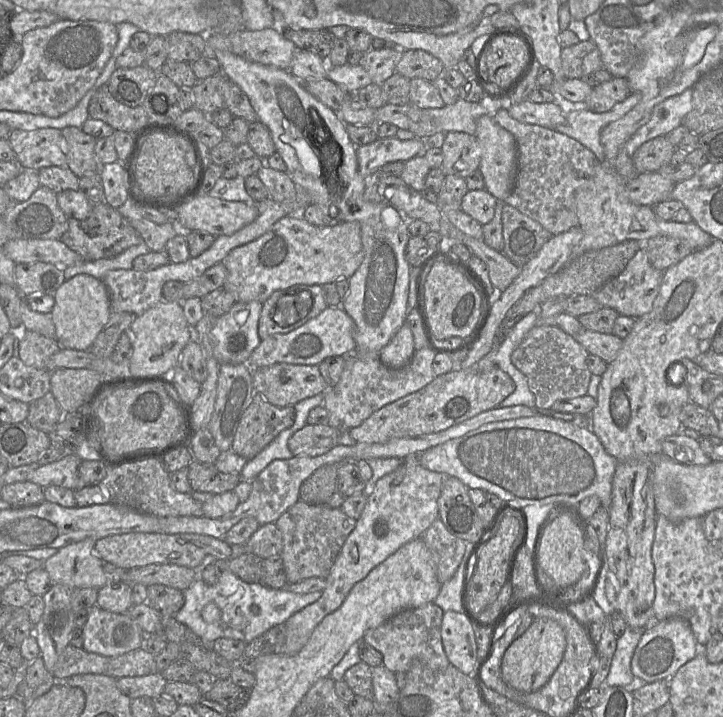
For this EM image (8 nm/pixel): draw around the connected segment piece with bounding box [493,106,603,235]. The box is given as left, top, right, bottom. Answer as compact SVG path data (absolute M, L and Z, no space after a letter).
M507 107L493 108L493 118L513 134L517 144L517 177L506 204L537 221L552 235L578 226L576 194L592 188L593 181L598 182L603 161L569 135L516 120Z

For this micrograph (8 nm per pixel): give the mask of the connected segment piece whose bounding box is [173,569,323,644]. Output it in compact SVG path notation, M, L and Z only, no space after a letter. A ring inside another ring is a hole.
M224 569L221 571L220 577L215 584L208 585L201 579L197 578L186 590L184 590L184 604L173 617L176 621L190 628L202 641L206 643L212 644L219 638L233 638L249 643L273 626L285 623L289 617L304 607L316 602L322 596L322 592L323 591L316 591L307 594L297 594L289 591L287 588L272 589L262 585L261 583L247 583L230 570ZM208 603L215 603L221 610L220 618L211 624L206 623L201 617L201 610ZM252 605L258 607L257 613L252 612Z

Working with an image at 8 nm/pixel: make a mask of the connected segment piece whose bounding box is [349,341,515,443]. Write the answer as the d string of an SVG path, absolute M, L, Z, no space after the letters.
M497 341L495 347L481 360L468 368L455 368L446 374L436 376L432 382L422 389L408 394L374 412L361 425L351 428L349 435L356 443L386 443L393 439L418 437L438 433L484 411L496 408L515 390L511 377L495 363Z

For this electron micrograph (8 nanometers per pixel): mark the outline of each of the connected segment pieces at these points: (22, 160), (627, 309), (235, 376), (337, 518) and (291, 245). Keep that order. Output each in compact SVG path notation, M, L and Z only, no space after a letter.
M14 129L7 139L15 153L15 161L22 169L39 171L42 168L67 164L66 149L59 129Z
M643 244L619 275L612 278L591 295L602 307L612 308L619 315L638 319L651 311L659 292L662 274L662 271L651 265Z
M223 363L219 365L216 400L208 428L220 451L231 449L241 419L252 402L256 392L253 386L252 373L253 369L247 363Z
M299 500L275 523L283 535L281 559L288 584L292 584L310 577L326 579L348 536L355 529L357 520L346 515L340 508Z
M299 214L279 219L266 233L245 245L234 248L223 260L227 277L223 289L231 293L235 302L263 303L275 291L294 285L324 285L339 279L349 279L359 268L364 257L360 225L357 222L336 222L327 226L315 226Z

